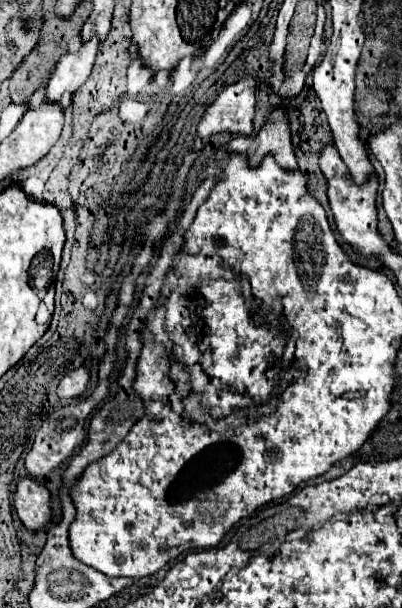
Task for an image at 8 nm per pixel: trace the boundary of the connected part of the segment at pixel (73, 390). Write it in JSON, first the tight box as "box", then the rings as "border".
{"box":[58,368,90,400],"border":[[[76,368],[76,370],[70,370],[64,374],[60,386],[58,386],[58,396],[62,400],[74,400],[74,398],[80,398],[84,396],[86,388],[88,388],[88,382],[90,382],[90,372],[88,368]]]}

